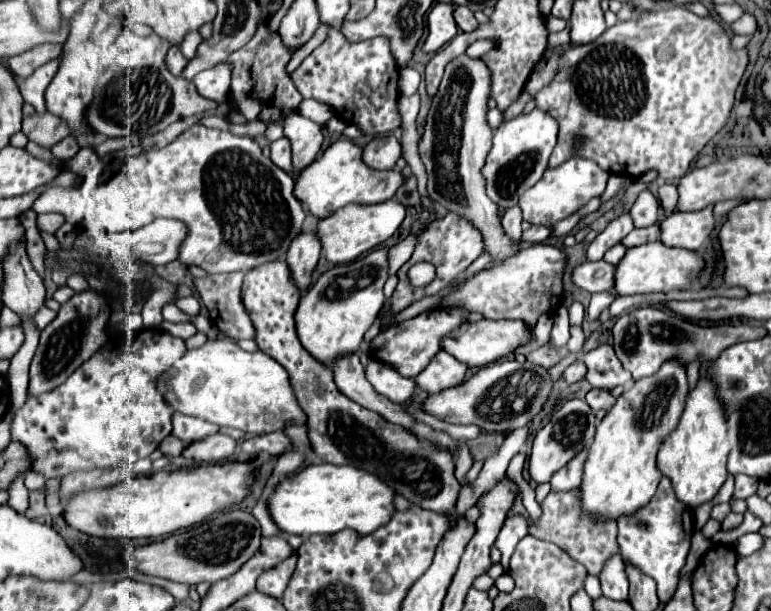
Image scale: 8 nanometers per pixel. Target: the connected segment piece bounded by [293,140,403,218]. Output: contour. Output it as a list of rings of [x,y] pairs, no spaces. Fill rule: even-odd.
[[[337,140],[331,144],[317,160],[313,160],[305,170],[301,170],[295,178],[295,190],[293,196],[307,206],[307,210],[315,218],[325,218],[333,214],[335,210],[347,206],[347,204],[379,204],[397,192],[401,186],[403,176],[401,172],[387,170],[377,172],[363,164],[361,160],[361,148],[353,144],[351,140]]]

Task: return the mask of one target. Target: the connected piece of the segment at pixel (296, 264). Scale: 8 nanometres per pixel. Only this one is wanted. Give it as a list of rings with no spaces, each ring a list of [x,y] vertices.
[[[313,232],[299,234],[287,250],[285,262],[287,262],[287,266],[291,270],[291,278],[297,284],[301,294],[305,294],[305,290],[311,284],[311,274],[317,266],[319,254],[321,254],[321,244]]]

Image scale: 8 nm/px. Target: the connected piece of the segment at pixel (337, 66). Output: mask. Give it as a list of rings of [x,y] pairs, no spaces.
[[[331,30],[327,40],[315,48],[301,64],[297,70],[289,74],[293,78],[293,84],[297,86],[299,94],[303,98],[315,98],[323,104],[329,104],[339,118],[355,124],[361,128],[365,134],[375,136],[375,134],[389,134],[401,126],[401,118],[397,112],[397,80],[399,80],[399,68],[391,56],[389,50],[389,40],[387,38],[373,38],[373,40],[363,40],[363,42],[347,42],[347,38],[339,30]]]

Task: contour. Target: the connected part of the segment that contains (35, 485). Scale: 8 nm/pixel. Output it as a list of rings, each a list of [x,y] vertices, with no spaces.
[[[31,470],[29,474],[25,474],[25,486],[27,486],[29,490],[39,490],[41,486],[45,486],[45,476]]]

